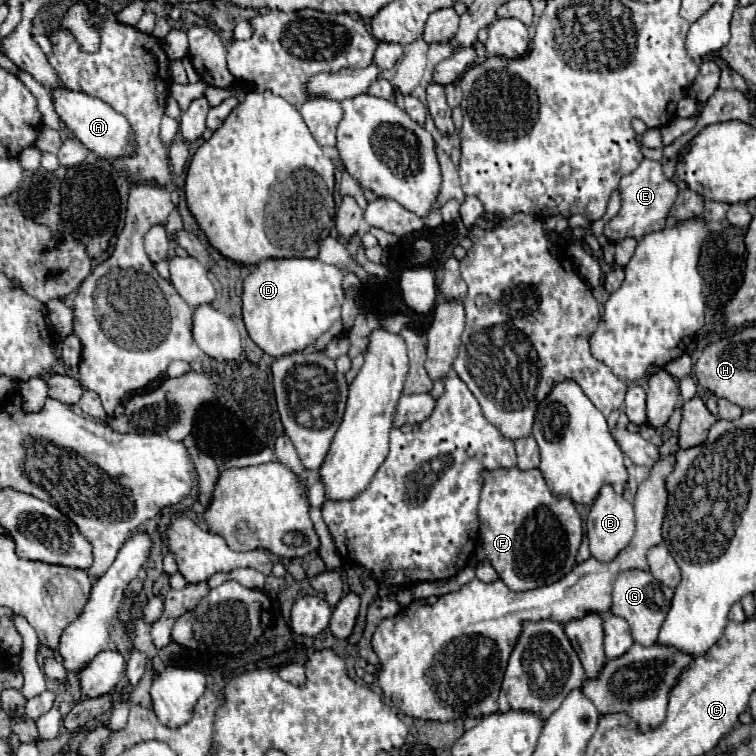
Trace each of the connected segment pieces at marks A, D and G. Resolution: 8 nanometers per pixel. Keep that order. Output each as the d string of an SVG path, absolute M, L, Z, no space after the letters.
M57 89L51 91L53 101L55 101L55 111L61 117L61 121L75 133L75 137L97 157L103 157L107 161L119 159L119 157L133 157L137 155L135 151L135 135L129 125L129 121L113 111L107 103L101 103L101 99L93 99L89 95L81 95L69 89Z
M263 259L243 281L247 333L271 357L283 357L313 345L341 317L343 301L343 271L317 259Z
M623 571L613 583L611 613L627 619L631 625L633 639L639 645L649 647L649 645L655 645L655 641L657 641L659 627L665 621L665 615L671 607L671 599L673 599L673 589L663 585L661 581L657 581L649 571Z

